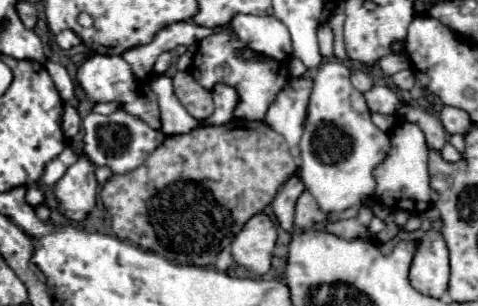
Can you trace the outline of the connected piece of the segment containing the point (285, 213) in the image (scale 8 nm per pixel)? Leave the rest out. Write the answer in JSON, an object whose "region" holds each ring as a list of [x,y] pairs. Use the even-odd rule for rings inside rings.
{"region":[[[292,175],[282,189],[276,193],[274,201],[272,201],[272,213],[278,219],[280,227],[286,231],[292,231],[292,219],[294,219],[294,205],[296,199],[300,197],[300,193],[304,191],[304,183],[298,175]]]}

